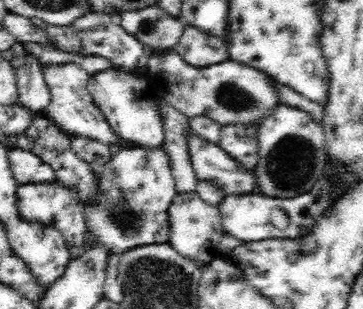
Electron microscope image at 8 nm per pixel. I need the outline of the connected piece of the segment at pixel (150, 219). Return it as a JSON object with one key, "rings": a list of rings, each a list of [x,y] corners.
{"rings":[[[126,144],[114,150],[111,159],[98,168],[97,192],[99,195],[93,203],[84,203],[87,232],[96,238],[100,245],[108,248],[110,254],[118,256],[128,250],[143,245],[168,243],[170,237],[169,206],[179,193],[175,189],[175,180],[162,146],[146,148],[135,144]]]}

